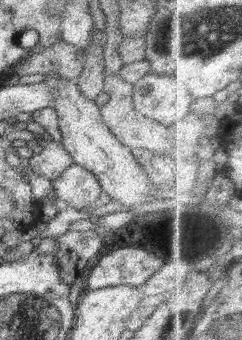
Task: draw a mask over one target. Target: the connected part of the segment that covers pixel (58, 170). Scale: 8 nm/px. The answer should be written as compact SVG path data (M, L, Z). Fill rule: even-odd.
M49 139L39 154L32 155L27 160L33 173L51 181L59 178L65 169L73 164L69 152L60 143L52 139Z

